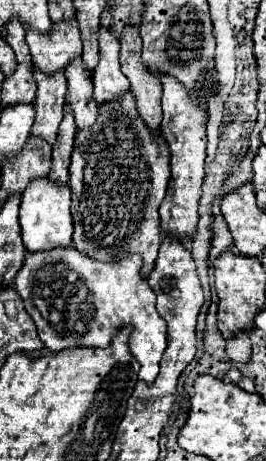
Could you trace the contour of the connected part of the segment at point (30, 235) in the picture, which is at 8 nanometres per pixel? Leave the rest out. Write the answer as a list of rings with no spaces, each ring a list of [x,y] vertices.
[[[35,179],[29,183],[27,191],[21,195],[21,207],[19,207],[21,239],[27,253],[51,251],[55,247],[71,247],[73,221],[71,221],[69,205],[71,205],[69,187],[55,185],[49,179]]]

